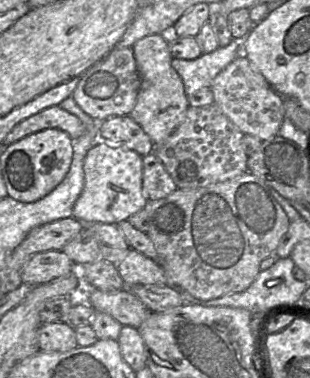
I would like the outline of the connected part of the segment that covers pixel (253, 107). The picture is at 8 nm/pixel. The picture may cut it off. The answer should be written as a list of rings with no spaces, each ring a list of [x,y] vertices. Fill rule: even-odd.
[[[238,56],[213,80],[210,87],[214,103],[244,134],[267,141],[278,134],[285,118],[283,96],[278,94],[265,77],[245,56]]]

